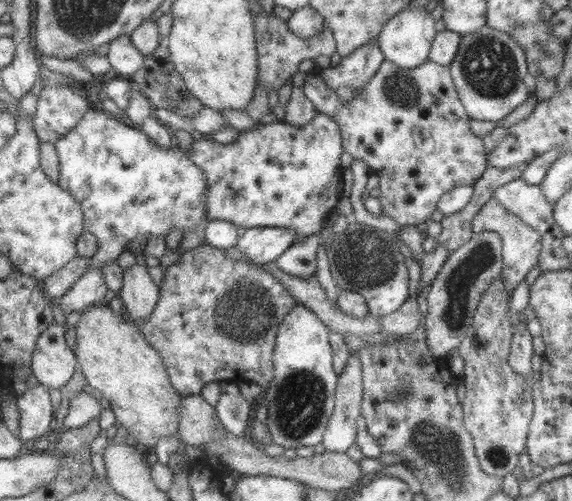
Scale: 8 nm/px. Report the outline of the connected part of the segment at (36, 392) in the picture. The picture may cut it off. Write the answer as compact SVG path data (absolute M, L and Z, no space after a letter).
M38 384L17 397L20 415L19 435L29 445L38 438L49 434L54 424L54 405L50 387Z

